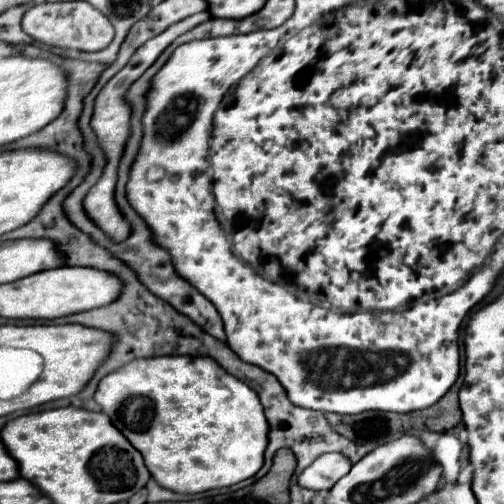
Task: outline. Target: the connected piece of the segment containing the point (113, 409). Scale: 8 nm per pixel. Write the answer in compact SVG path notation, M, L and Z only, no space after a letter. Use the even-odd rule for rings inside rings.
M184 355L134 359L118 371L108 373L98 383L94 399L110 417L112 425L142 453L152 479L164 489L176 493L202 493L230 487L256 475L264 463L268 421L264 419L262 403L248 385L228 375L214 359Z

